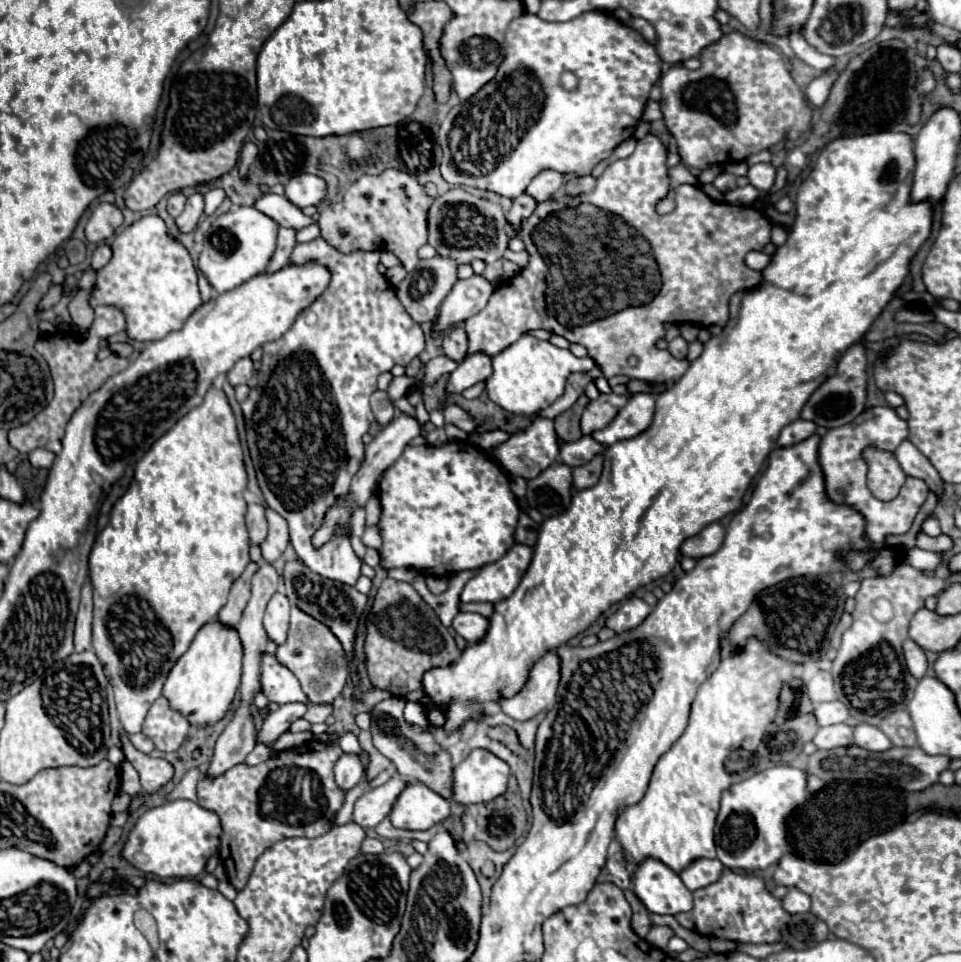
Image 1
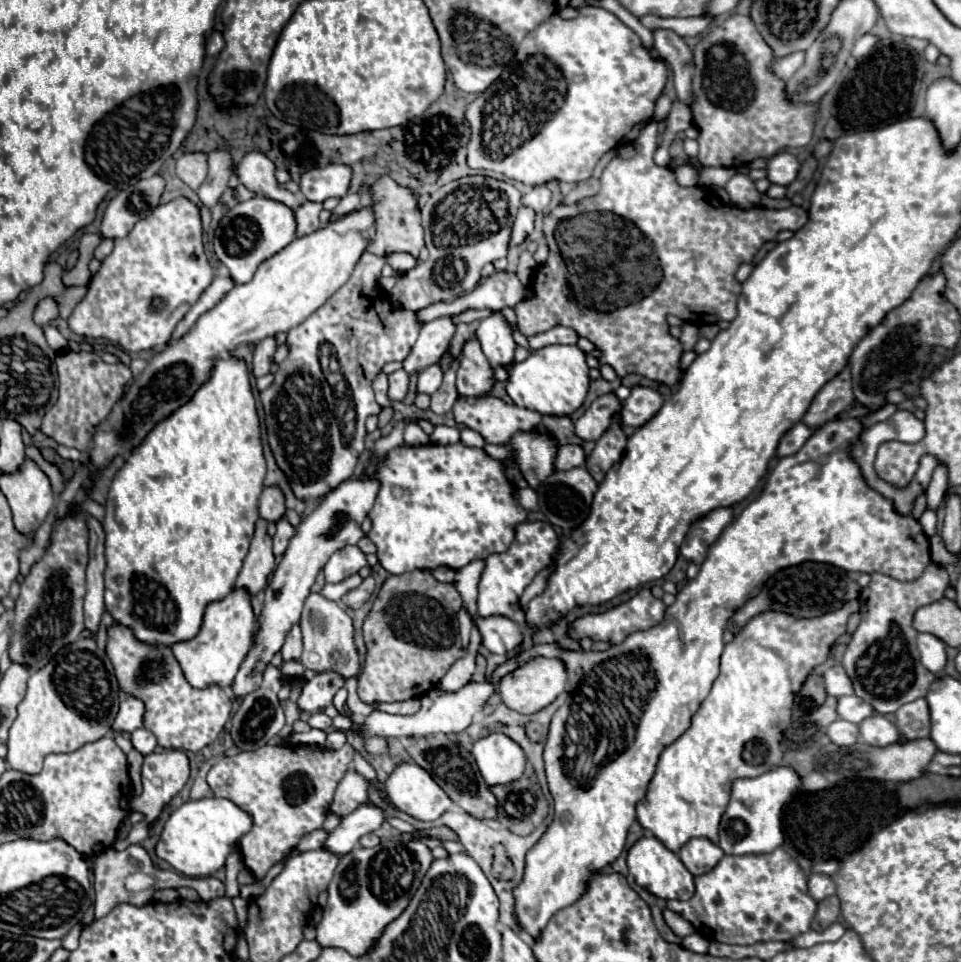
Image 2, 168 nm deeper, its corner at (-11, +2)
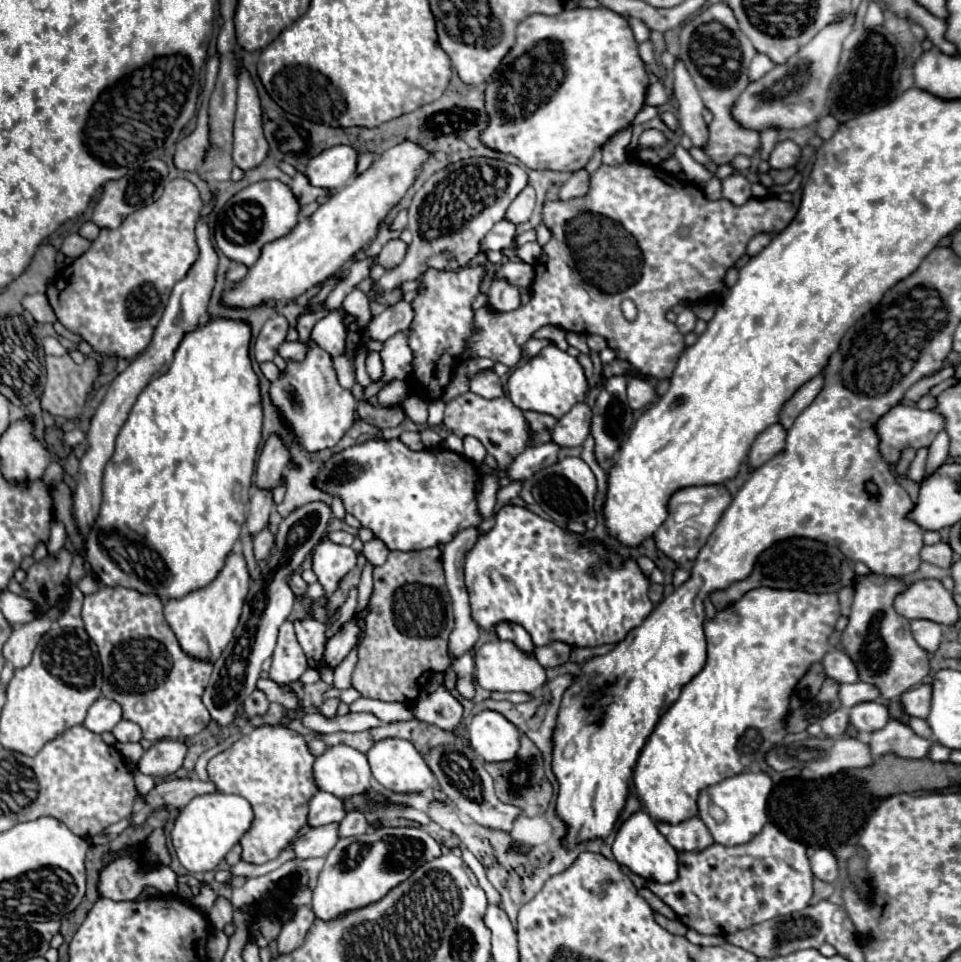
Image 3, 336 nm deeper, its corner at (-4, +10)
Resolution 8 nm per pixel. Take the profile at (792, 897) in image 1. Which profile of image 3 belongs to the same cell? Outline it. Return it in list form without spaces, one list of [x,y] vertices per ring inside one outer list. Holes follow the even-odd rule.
[[[817,849],[811,855],[811,867],[813,867],[813,875],[827,883],[835,883],[841,873],[839,861],[835,859],[835,855],[829,849]]]

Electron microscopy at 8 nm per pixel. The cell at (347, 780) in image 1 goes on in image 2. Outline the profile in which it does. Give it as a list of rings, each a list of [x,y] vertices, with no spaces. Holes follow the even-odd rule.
[[[356,769],[346,771],[344,779],[340,781],[334,801],[330,805],[332,813],[338,815],[348,815],[352,813],[358,805],[362,805],[368,799],[368,781],[364,775],[360,775]]]

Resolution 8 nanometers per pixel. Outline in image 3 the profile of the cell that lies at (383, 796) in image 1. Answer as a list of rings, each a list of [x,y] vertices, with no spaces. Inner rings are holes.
[[[337,823],[325,825],[325,827],[317,827],[317,829],[309,829],[305,835],[301,835],[301,837],[293,843],[295,859],[325,857],[325,855],[335,847],[337,841],[339,841]]]

